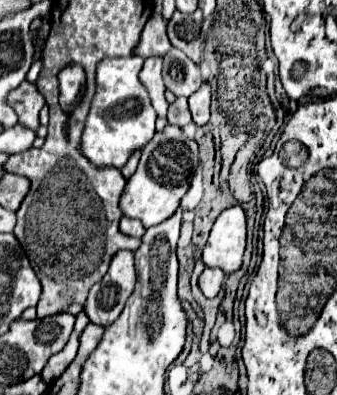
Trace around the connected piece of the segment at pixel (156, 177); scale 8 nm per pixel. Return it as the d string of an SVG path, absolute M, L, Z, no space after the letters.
M167 124L161 132L155 132L155 136L141 150L141 160L135 174L127 180L119 204L123 214L141 220L145 228L161 224L167 218L171 218L171 214L175 214L181 198L185 196L191 184L197 164L199 164L197 144L195 140L189 140L179 126Z

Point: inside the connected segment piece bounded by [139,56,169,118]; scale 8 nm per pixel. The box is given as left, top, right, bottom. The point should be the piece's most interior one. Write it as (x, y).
(150, 75)

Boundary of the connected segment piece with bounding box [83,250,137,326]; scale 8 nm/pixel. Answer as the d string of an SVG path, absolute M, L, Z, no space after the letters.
M117 252L103 280L89 290L87 302L83 306L89 322L97 326L109 326L115 322L125 306L125 300L135 288L135 280L137 274L133 266L133 252Z

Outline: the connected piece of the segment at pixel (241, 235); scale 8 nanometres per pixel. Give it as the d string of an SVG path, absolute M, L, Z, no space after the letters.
M231 206L223 210L209 234L203 248L205 266L217 266L225 274L241 268L245 250L245 212L241 206Z

